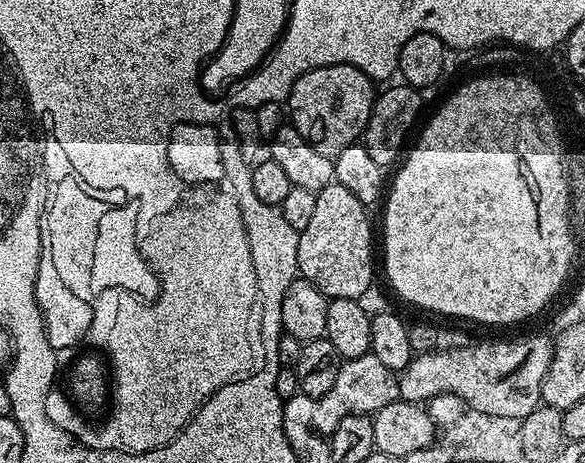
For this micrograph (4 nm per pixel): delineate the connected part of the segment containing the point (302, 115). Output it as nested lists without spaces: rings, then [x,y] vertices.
[[[335,64],[309,70],[299,76],[291,88],[287,99],[288,121],[297,129],[299,136],[315,148],[315,152],[323,152],[323,156],[333,158],[364,135],[375,97],[373,85],[374,79],[359,72],[357,66]]]

